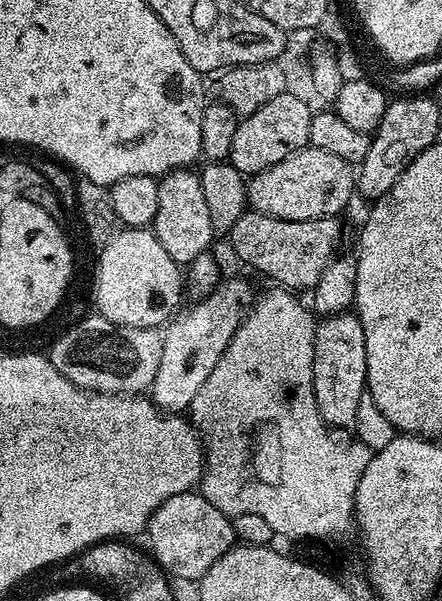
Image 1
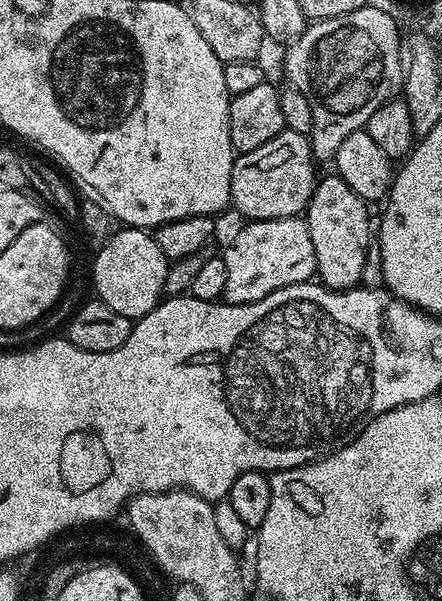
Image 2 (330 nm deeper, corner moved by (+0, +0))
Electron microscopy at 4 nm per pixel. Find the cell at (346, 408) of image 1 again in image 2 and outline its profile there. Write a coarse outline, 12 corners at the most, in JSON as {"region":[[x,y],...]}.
{"region":[[343,175],[306,209],[319,283],[357,287],[374,224]]}

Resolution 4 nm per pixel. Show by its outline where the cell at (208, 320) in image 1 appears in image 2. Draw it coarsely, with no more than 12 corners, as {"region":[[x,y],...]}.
{"region":[[307,219],[253,220],[222,252],[230,304],[316,276]]}

